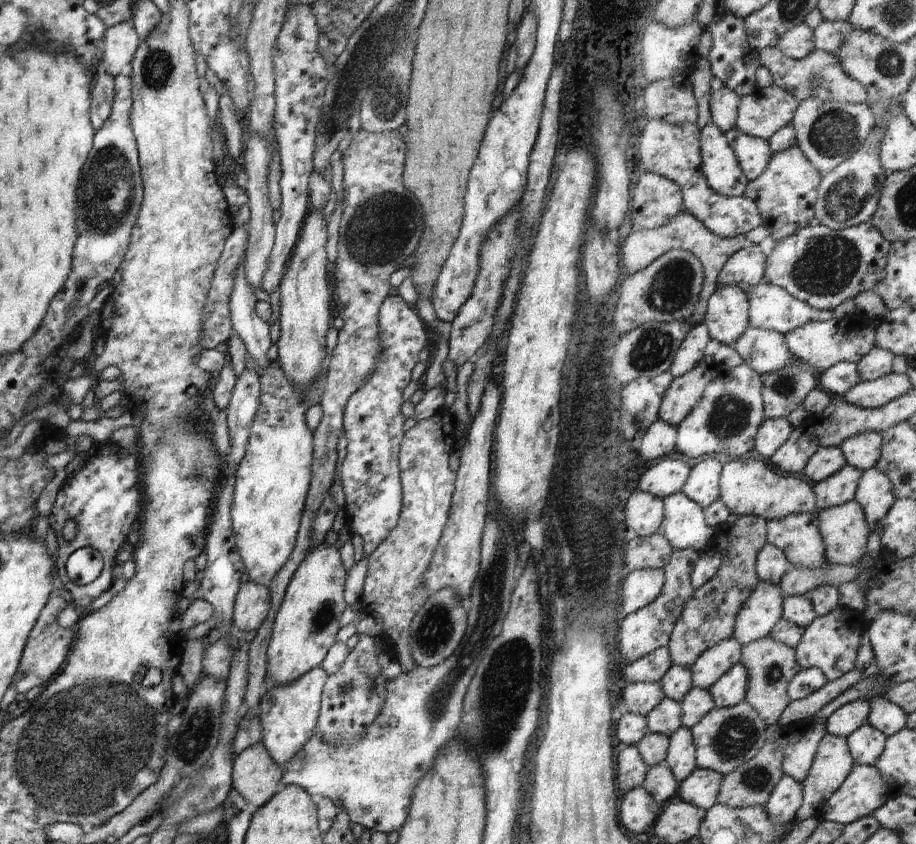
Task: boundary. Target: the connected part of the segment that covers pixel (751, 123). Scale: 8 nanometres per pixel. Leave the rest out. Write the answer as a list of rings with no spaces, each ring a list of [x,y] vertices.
[[[772,83],[740,97],[735,127],[738,132],[753,137],[769,138],[792,123],[799,100]]]

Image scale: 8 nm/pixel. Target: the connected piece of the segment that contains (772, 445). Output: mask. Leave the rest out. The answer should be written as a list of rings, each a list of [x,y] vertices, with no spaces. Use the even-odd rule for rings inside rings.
[[[786,417],[764,419],[764,422],[758,427],[758,434],[755,438],[755,449],[762,456],[770,458],[777,448],[780,448],[790,434],[793,426]]]

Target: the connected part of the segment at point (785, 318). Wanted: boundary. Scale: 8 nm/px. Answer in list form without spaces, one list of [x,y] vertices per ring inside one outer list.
[[[758,283],[747,297],[749,325],[781,332],[784,336],[807,322],[827,321],[834,316],[832,311],[818,310],[800,302],[784,288],[772,283]]]

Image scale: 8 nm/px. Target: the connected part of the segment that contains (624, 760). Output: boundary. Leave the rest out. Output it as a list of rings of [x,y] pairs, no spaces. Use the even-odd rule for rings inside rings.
[[[627,745],[624,750],[620,750],[616,760],[618,760],[618,784],[620,784],[618,788],[620,790],[630,792],[633,788],[643,786],[648,766],[642,760],[636,745]]]

